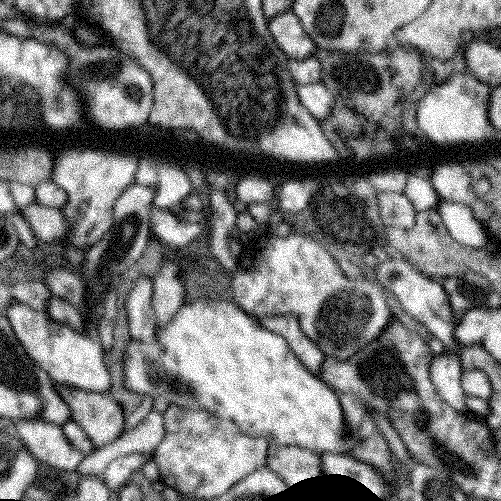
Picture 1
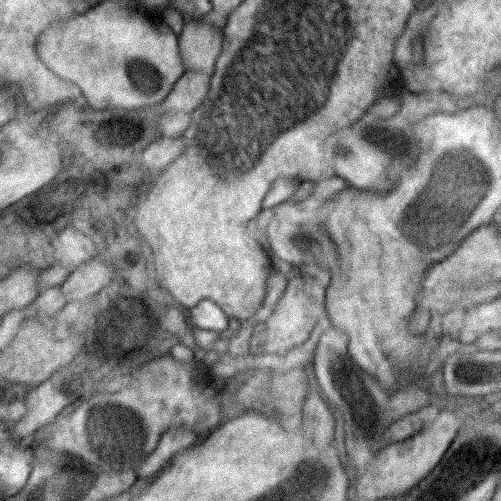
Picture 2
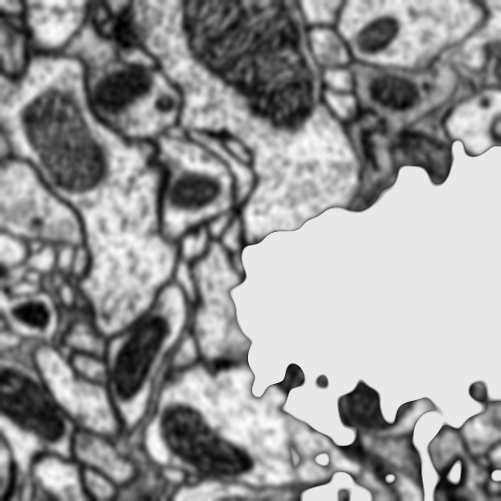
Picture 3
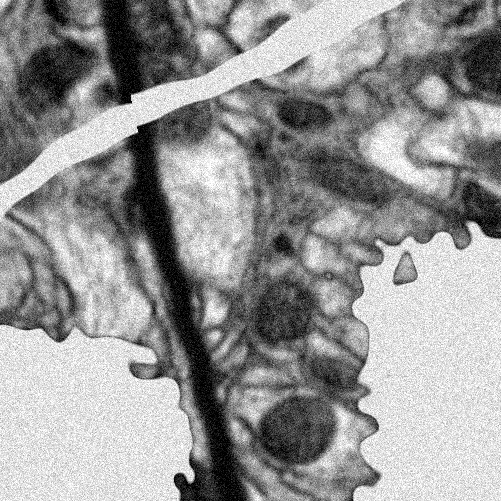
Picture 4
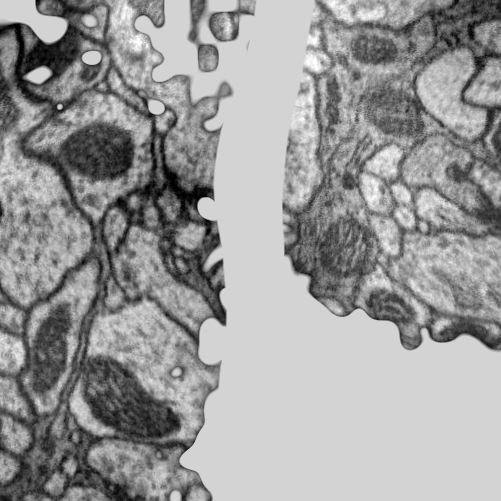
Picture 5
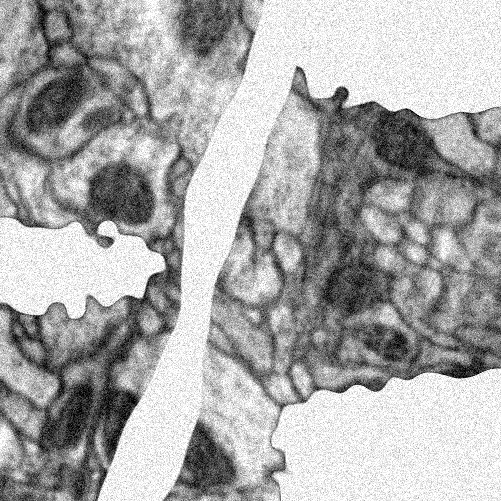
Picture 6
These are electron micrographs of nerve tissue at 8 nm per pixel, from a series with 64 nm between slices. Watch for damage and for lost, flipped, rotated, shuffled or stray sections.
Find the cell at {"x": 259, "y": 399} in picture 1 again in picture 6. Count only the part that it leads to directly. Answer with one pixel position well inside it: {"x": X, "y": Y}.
{"x": 217, "y": 425}

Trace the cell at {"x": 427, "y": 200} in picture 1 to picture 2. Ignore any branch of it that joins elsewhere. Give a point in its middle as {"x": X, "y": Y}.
{"x": 50, "y": 302}

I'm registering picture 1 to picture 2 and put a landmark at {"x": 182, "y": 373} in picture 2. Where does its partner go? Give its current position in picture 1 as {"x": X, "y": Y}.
{"x": 278, "y": 252}

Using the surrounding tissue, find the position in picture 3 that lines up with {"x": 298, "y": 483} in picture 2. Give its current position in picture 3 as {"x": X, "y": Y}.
{"x": 196, "y": 433}

